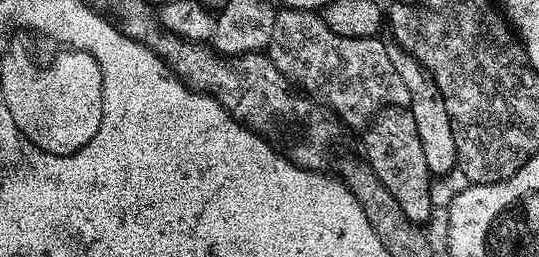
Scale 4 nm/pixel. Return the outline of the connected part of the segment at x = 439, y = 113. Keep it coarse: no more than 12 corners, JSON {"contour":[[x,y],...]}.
{"contour":[[386,41],[408,83],[424,163],[455,172],[452,119],[434,78],[410,50]]}

